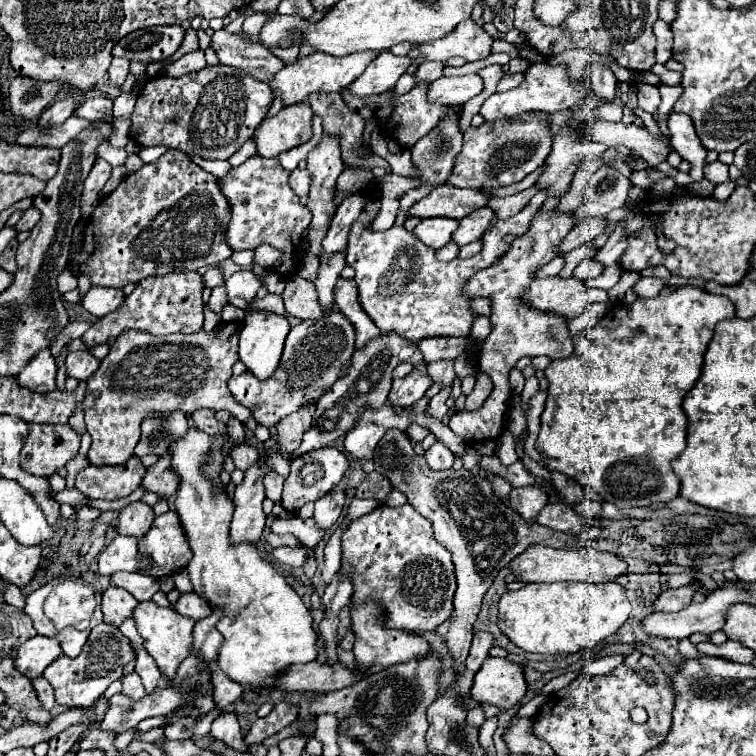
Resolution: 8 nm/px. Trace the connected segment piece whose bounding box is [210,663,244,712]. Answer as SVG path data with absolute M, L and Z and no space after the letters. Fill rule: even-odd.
M214 663L210 669L212 670L212 682L214 685L215 708L223 712L240 697L244 689L240 684L232 681L218 667L218 663Z

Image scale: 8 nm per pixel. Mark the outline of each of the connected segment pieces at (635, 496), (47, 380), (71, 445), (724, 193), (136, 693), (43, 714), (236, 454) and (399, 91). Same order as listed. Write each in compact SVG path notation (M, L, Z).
M668 285L660 291L658 297L654 299L636 299L634 305L624 307L624 305L614 305L612 311L602 317L592 329L584 331L582 335L574 337L574 353L566 359L558 359L552 361L550 367L544 371L550 387L548 387L548 399L546 399L546 409L540 417L540 433L536 439L536 451L540 455L546 455L550 459L544 459L544 465L550 471L558 471L568 475L570 479L578 481L584 488L594 489L596 493L600 493L608 503L614 503L616 507L648 507L654 503L668 503L674 497L678 497L678 487L680 481L676 477L676 473L670 467L670 461L674 457L678 457L684 449L686 449L686 427L688 427L688 419L682 411L682 399L684 395L696 385L700 371L702 371L702 363L704 363L704 353L706 347L714 335L714 327L718 321L722 319L732 319L734 317L734 307L728 299L724 299L722 295L712 295L706 293L704 289L698 287L678 287L678 289L670 289Z
M44 349L36 353L16 379L22 387L28 387L30 391L36 391L36 393L56 391L58 389L56 387L56 365L54 365L50 351Z
M30 423L28 443L20 453L20 465L30 475L54 475L58 469L66 465L68 459L76 457L80 449L80 435L66 423L66 425L38 425Z
M729 179L724 183L718 184L712 196L718 201L725 201L731 195L735 187L736 183Z
M122 677L122 693L126 693L132 699L140 699L146 695L140 679L124 679L124 677Z
M30 709L26 713L26 719L32 721L32 723L38 723L38 725L46 725L46 723L52 721L52 715L48 711L44 711L44 709Z
M242 443L242 445L238 445L238 447L232 447L230 455L232 455L232 459L234 459L236 469L240 469L240 471L246 471L248 467L252 467L252 465L258 461L258 457L260 457L258 449L252 447L252 445L246 445L246 443Z
M408 72L404 73L396 83L396 86L394 88L395 95L399 96L407 93L416 85L416 83L417 82L413 74L410 74Z

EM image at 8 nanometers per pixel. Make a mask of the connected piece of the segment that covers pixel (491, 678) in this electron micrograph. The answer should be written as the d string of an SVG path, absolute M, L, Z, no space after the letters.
M488 657L476 673L472 699L478 703L496 705L498 709L512 709L522 701L526 689L524 671L520 665L508 659Z

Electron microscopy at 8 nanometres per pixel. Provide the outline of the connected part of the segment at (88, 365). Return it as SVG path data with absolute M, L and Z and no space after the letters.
M74 351L66 357L66 377L74 377L76 381L86 381L98 369L100 361L90 355L90 351Z

